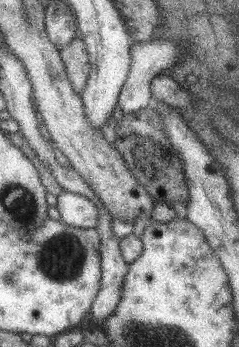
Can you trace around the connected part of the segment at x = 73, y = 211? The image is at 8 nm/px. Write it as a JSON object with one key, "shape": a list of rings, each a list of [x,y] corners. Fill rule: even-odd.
{"shape":[[[63,191],[56,207],[60,220],[75,228],[93,228],[98,221],[98,208],[85,196]]]}

